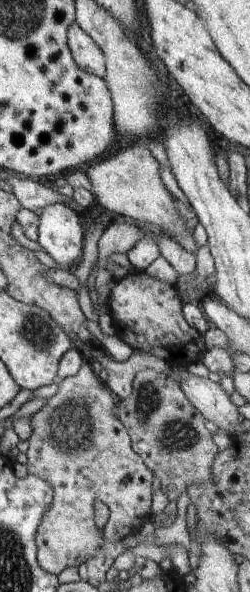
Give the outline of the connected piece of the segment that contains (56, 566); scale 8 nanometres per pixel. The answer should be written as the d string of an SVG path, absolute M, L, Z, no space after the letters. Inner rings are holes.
M83 364L74 376L60 380L58 392L29 417L32 432L26 452L28 473L51 483L51 493L54 493L51 509L43 515L36 535L39 565L50 574L58 576L67 567L80 567L95 557L102 540L108 543L124 540L128 535L139 532L150 517L154 473L135 453L129 432L123 422L113 415L115 406L112 391L99 381L91 365ZM97 499L110 509L110 521L102 529L103 537L99 535L99 528L93 519L93 501Z

